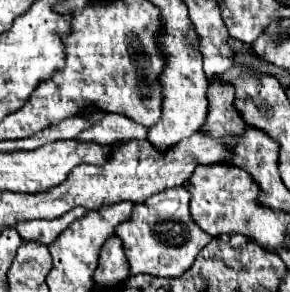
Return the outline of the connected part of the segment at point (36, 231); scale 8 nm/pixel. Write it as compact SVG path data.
M74 207L72 211L68 211L68 215L60 217L60 219L54 219L54 221L44 221L44 219L34 219L32 223L20 223L18 233L22 239L34 239L34 241L40 241L44 245L52 243L74 219L82 217L86 211L84 207Z

